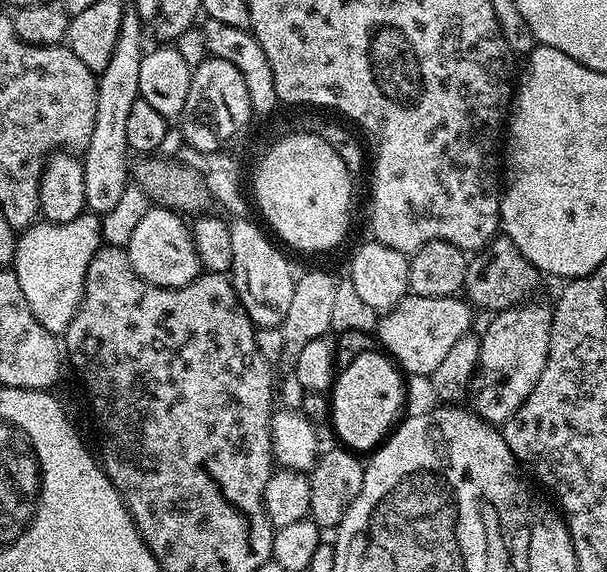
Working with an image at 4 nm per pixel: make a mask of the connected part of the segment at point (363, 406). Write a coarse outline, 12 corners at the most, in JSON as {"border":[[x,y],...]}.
{"border":[[379,350],[353,358],[329,392],[348,449],[370,453],[396,427],[400,369]]}

